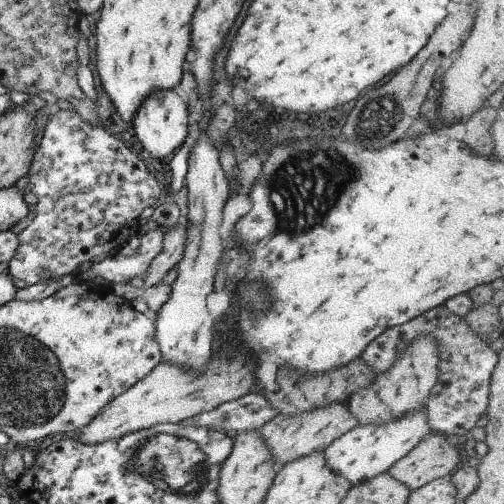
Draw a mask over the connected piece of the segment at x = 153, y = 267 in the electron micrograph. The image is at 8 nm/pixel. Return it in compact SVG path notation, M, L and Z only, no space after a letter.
M180 220L179 226L171 228L163 236L161 252L153 257L147 270L145 270L145 274L143 274L143 290L159 284L163 276L181 260L183 246L185 246L185 225L186 220Z

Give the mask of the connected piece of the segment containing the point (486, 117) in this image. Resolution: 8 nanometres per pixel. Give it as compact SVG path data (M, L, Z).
M482 108L478 110L465 122L462 142L473 150L479 156L489 156L491 154L491 138L489 138L489 124L493 124L495 118L495 110L493 108Z

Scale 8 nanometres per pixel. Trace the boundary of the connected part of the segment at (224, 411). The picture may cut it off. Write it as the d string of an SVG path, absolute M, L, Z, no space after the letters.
M251 392L241 398L224 402L210 411L192 416L193 422L189 424L220 429L225 433L233 430L236 434L243 434L249 430L260 430L278 414L277 409L273 410L268 400L256 392Z

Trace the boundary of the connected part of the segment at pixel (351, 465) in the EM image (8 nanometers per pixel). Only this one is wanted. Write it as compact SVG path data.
M424 405L424 408L407 412L407 416L391 422L363 424L363 426L358 424L323 449L323 460L331 472L345 478L350 486L357 486L369 478L375 478L377 474L386 472L394 462L405 456L429 434L431 433L427 426L427 412Z

